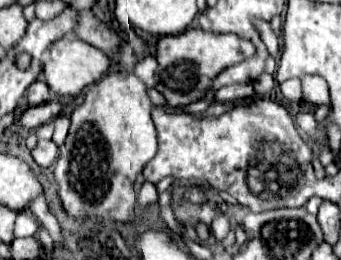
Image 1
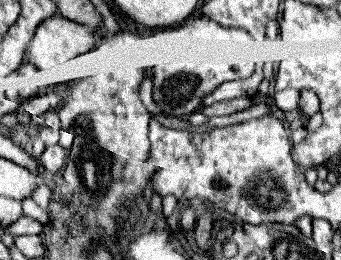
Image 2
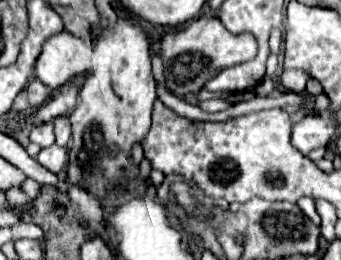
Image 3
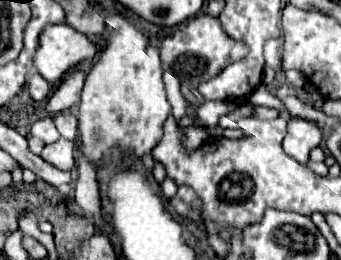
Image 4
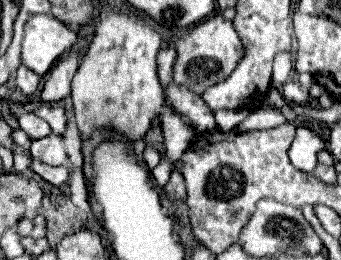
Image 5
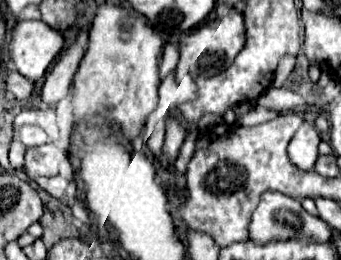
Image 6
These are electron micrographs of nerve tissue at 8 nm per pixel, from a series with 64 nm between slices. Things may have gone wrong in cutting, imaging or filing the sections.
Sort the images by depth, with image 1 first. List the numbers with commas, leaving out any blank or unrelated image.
1, 2, 3, 4, 5, 6

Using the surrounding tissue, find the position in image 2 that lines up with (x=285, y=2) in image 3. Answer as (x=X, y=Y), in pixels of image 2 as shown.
(x=282, y=1)

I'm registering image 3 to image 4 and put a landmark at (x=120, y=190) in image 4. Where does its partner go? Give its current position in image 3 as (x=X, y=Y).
(x=115, y=194)

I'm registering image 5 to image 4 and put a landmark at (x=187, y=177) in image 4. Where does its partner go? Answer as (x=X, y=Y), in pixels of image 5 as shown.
(x=178, y=171)

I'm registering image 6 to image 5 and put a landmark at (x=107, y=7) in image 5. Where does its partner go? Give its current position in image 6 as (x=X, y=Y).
(x=103, y=14)

